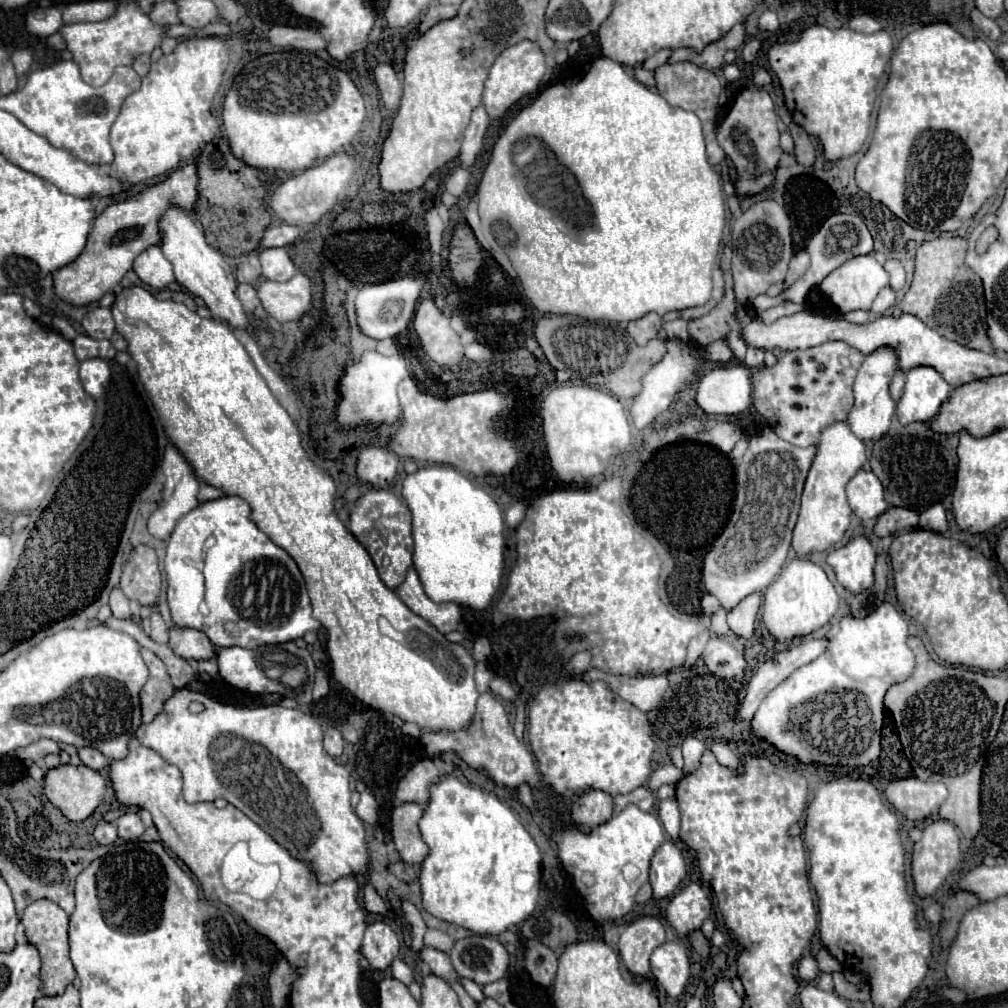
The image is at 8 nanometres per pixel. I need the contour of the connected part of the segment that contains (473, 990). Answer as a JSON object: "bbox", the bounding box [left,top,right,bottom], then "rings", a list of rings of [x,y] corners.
{"bbox":[460,978,484,1002],"rings":[[[460,978],[460,984],[464,986],[464,990],[476,1000],[476,1002],[480,1002],[482,998],[484,998],[484,992],[482,992],[482,986],[476,986],[472,980],[468,980],[468,978]]]}

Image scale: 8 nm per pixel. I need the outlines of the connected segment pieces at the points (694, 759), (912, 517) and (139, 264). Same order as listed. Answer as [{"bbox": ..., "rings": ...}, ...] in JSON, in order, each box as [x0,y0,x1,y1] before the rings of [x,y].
[{"bbox":[682,736,706,772],"rings":[[[688,736],[684,742],[682,742],[682,756],[684,756],[684,772],[692,772],[696,770],[698,762],[700,762],[700,756],[702,752],[706,750],[706,744],[702,743],[696,737]]]},{"bbox":[874,506,918,536],"rings":[[[890,506],[876,522],[874,532],[876,536],[890,536],[898,530],[912,530],[918,526],[918,514],[908,508]]]},{"bbox":[134,246,174,288],"rings":[[[160,246],[144,250],[134,262],[134,272],[138,274],[140,282],[150,288],[164,288],[174,282],[172,264],[164,258]]]}]

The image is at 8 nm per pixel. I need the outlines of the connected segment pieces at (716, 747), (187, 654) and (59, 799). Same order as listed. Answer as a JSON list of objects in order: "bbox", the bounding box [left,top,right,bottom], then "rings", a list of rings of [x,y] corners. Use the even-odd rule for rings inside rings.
[{"bbox":[710,742,742,772],"rings":[[[712,742],[712,746],[710,746],[710,750],[718,756],[718,760],[722,762],[722,764],[726,764],[726,766],[736,766],[736,770],[740,772],[742,770],[742,766],[738,764],[738,760],[736,760],[736,754],[732,752],[732,748],[728,746],[728,744],[722,744],[722,742]]]},{"bbox":[168,628,214,660],"rings":[[[170,628],[170,642],[168,646],[180,658],[190,660],[208,660],[214,658],[214,646],[206,638],[204,632],[194,628]]]},{"bbox":[44,764,106,820],"rings":[[[60,764],[44,776],[46,798],[68,818],[86,820],[102,802],[106,780],[88,766]]]}]

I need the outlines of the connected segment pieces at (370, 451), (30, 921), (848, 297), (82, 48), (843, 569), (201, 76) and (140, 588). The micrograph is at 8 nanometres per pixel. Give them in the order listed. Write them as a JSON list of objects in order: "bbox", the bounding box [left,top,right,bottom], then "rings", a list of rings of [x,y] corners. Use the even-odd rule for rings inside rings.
[{"bbox":[358,446,398,488],"rings":[[[368,446],[358,456],[358,478],[374,488],[388,488],[394,482],[398,470],[398,456],[386,448]]]},{"bbox":[22,900,76,996],"rings":[[[36,900],[32,902],[22,916],[22,924],[26,928],[26,938],[30,944],[34,944],[42,958],[42,992],[46,996],[62,994],[68,984],[74,982],[76,970],[68,956],[68,914],[52,900]]]},{"bbox":[820,254,888,314],"rings":[[[862,254],[844,262],[840,268],[830,272],[820,284],[822,292],[838,306],[842,314],[852,312],[852,310],[870,310],[872,298],[876,298],[878,290],[884,286],[888,286],[888,272],[872,254]]]},{"bbox":[60,2,164,86],"rings":[[[134,2],[122,4],[116,18],[108,18],[104,22],[64,24],[60,28],[60,34],[64,36],[74,62],[80,66],[84,82],[88,82],[90,86],[102,86],[104,82],[108,82],[116,66],[132,64],[132,58],[136,54],[150,54],[164,40],[162,26],[152,24],[150,18],[142,14]]]},{"bbox":[828,536,876,592],"rings":[[[858,536],[842,548],[828,554],[828,564],[834,568],[838,582],[850,592],[862,592],[874,584],[876,550],[868,538]]]},{"bbox":[110,36,230,184],"rings":[[[192,36],[180,40],[170,54],[162,54],[162,58],[152,64],[152,78],[142,78],[140,90],[132,92],[124,100],[122,110],[110,130],[110,144],[116,154],[110,176],[122,182],[138,184],[150,178],[158,178],[176,168],[176,164],[198,156],[198,152],[216,136],[218,130],[218,122],[212,118],[210,108],[214,96],[220,90],[228,64],[230,44],[222,36]]]},{"bbox":[120,546,162,606],"rings":[[[136,546],[122,568],[120,588],[128,600],[144,606],[156,604],[162,588],[156,552],[150,546]]]}]

